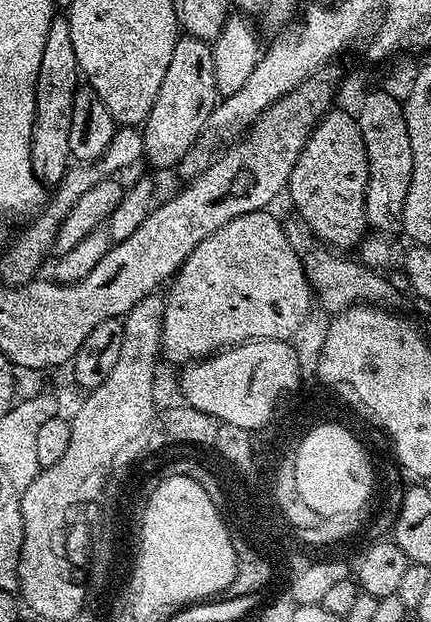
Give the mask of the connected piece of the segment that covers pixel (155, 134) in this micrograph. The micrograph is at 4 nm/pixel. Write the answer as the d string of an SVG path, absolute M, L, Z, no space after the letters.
M177 37L170 68L166 68L162 88L158 88L158 100L154 100L154 108L150 108L148 119L142 124L143 161L156 170L179 167L182 156L186 156L194 140L198 140L198 132L202 132L202 124L206 124L210 112L214 112L217 101L212 46L197 38Z

